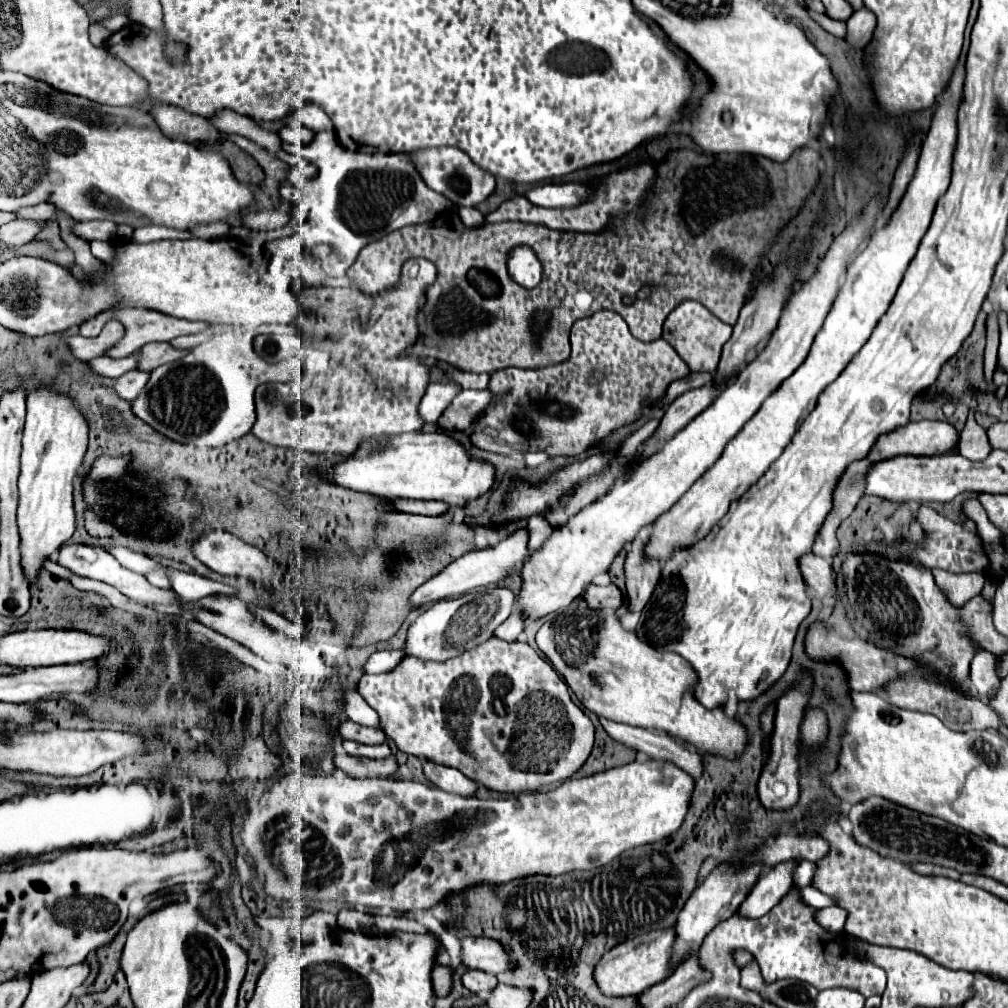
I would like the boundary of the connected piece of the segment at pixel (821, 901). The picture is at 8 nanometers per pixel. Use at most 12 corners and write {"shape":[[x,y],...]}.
{"shape":[[812,886],[800,888],[800,897],[810,907],[838,905],[838,899]]}

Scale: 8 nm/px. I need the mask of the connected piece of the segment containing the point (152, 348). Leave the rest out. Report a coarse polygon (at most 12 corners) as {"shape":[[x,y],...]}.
{"shape":[[146,343],[138,369],[152,371],[188,351],[168,343]]}

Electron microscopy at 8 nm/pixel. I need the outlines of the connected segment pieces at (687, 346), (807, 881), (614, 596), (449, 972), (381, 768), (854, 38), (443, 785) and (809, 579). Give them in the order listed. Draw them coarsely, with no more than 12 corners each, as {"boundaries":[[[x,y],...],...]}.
{"boundaries":[[[684,299],[662,337],[690,371],[718,367],[732,327]],[[802,861],[796,869],[796,887],[812,885],[818,865]],[[590,585],[584,593],[592,609],[620,609],[622,591],[614,585]],[[438,965],[432,971],[436,997],[446,997],[454,985],[454,969]],[[336,755],[334,765],[352,777],[390,777],[394,755],[368,759]],[[866,7],[854,11],[846,41],[860,49],[876,29],[876,15]],[[422,761],[426,779],[442,791],[470,797],[476,783],[454,767]],[[804,555],[800,567],[808,587],[832,605],[838,595],[832,565]]]}

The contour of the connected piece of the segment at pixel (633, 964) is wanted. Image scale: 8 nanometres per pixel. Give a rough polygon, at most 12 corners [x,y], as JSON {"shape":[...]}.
{"shape":[[676,929],[610,949],[594,971],[604,995],[640,995],[678,969]]}

